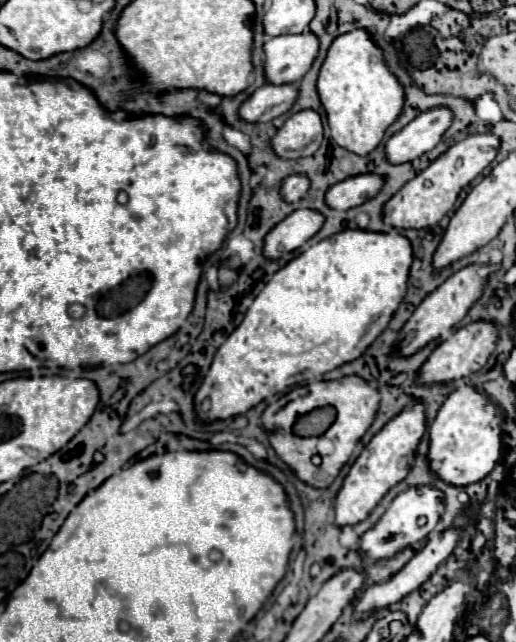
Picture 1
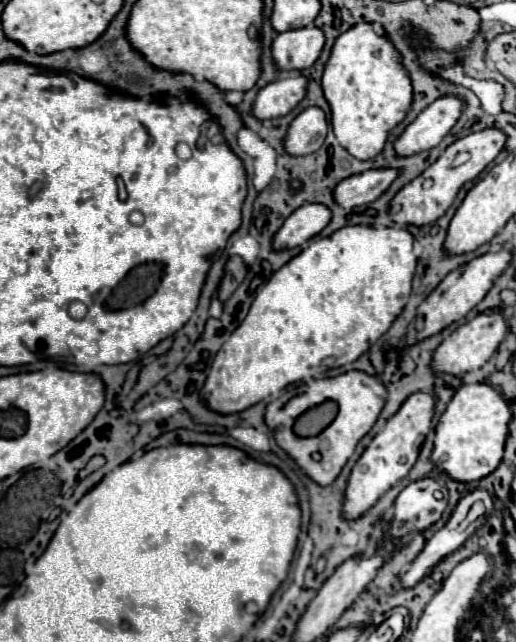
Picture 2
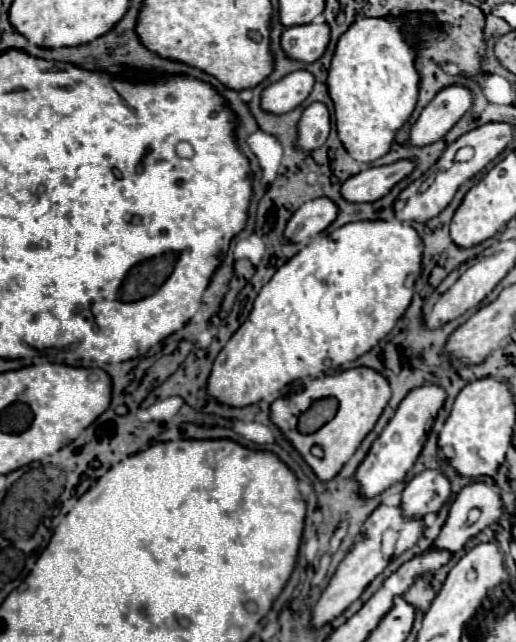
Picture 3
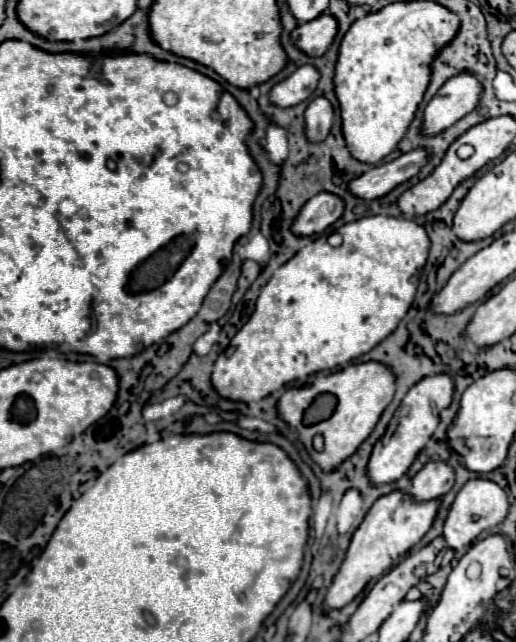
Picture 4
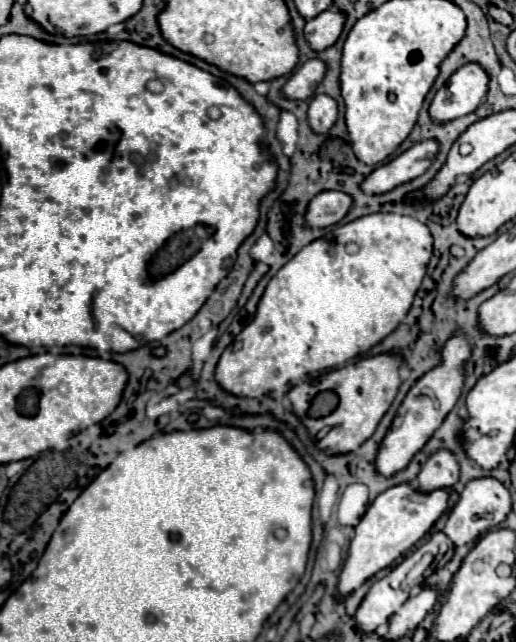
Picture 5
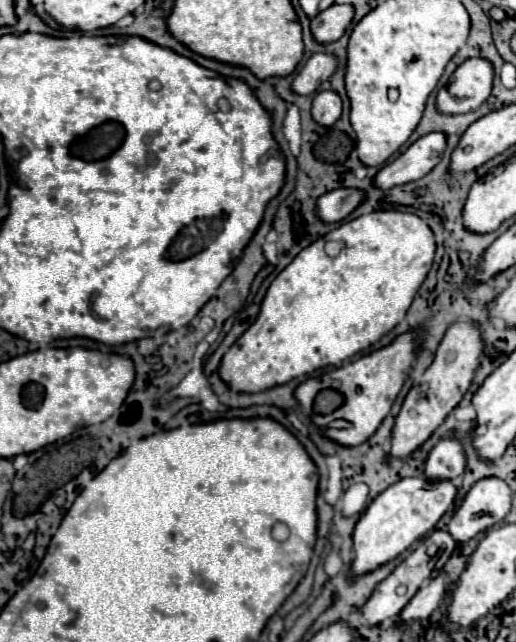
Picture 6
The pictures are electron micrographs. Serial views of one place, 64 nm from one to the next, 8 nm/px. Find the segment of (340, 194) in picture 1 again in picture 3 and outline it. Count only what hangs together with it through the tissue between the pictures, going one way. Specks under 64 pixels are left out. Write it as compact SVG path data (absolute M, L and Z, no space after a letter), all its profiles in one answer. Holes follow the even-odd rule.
M398 160L388 166L368 168L344 182L344 198L348 202L376 202L386 196L392 186L412 174L416 168L416 160Z

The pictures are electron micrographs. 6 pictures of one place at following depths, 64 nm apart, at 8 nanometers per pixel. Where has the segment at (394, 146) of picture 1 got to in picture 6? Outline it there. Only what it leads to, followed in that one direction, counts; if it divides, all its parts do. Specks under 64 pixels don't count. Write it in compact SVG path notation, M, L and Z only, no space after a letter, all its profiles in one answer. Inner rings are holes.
M468 58L462 62L446 88L436 96L436 106L444 114L464 114L484 104L492 92L494 68L486 58Z

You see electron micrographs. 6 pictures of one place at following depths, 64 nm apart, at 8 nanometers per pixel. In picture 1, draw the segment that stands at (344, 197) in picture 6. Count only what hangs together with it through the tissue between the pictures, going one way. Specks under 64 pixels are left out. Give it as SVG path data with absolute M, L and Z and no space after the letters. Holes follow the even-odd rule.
M302 208L292 212L268 232L268 240L264 240L264 256L272 256L272 260L280 258L280 244L286 252L300 248L322 228L324 220L326 218L320 210Z

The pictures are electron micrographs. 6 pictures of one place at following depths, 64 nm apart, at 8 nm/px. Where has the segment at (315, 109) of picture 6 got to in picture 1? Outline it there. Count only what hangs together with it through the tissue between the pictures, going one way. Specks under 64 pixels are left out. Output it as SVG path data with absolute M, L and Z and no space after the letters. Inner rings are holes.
M300 110L292 114L272 138L272 148L280 158L312 156L324 138L322 118L316 110Z

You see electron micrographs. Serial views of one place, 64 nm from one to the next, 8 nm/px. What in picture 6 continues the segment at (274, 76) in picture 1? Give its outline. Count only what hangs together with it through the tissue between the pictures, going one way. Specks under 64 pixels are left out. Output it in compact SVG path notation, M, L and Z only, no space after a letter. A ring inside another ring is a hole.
M332 4L328 10L312 18L312 34L318 42L336 42L354 18L352 4Z

